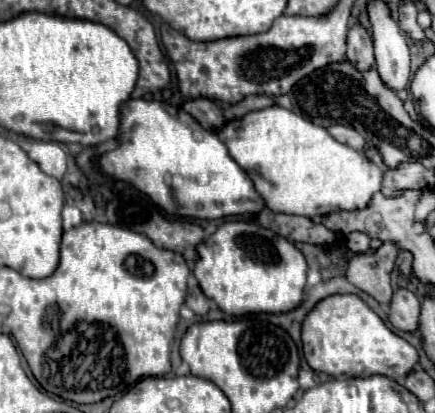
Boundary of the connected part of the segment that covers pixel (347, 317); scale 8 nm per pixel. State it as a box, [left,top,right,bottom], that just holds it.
[303,295,419,381]

